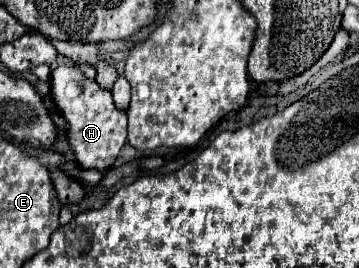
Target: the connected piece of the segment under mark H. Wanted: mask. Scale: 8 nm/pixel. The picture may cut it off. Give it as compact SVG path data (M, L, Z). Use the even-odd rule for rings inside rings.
M62 64L56 66L50 74L50 94L54 98L54 104L58 106L62 118L68 124L68 142L76 156L76 162L88 170L100 170L106 172L112 168L120 148L126 144L126 112L118 110L114 106L110 90L104 90L98 86L96 80L88 80L82 74L82 68L78 64Z

